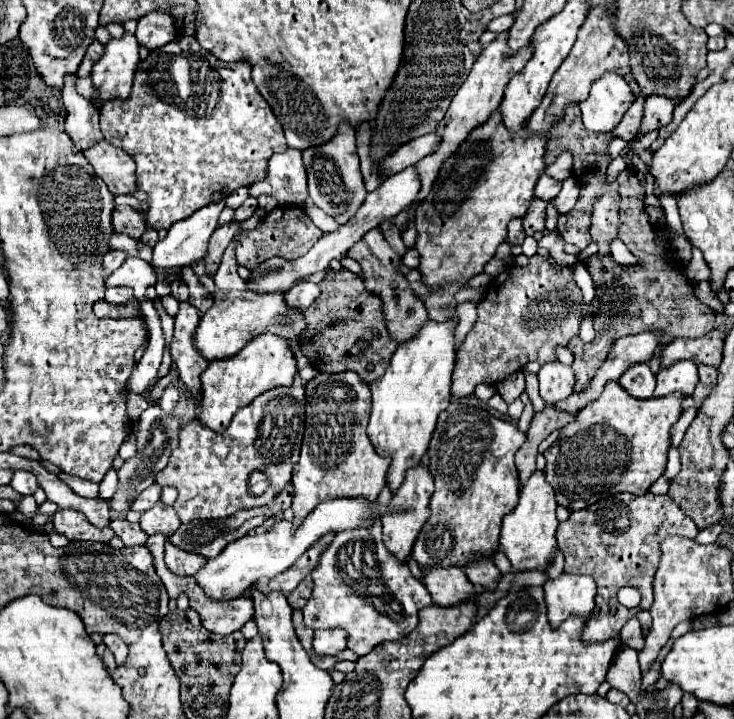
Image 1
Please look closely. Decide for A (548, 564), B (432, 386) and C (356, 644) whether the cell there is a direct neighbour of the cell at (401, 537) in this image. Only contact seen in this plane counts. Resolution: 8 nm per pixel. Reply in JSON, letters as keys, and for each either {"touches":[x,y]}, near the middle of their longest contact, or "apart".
{"A":"apart","B":{"touches":[405,472]},"C":{"touches":[385,544]}}

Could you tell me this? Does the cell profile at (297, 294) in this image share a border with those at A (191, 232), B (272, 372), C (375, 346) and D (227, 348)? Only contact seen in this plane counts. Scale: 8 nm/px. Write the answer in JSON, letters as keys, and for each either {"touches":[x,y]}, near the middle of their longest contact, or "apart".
{"A":"apart","B":"apart","C":{"touches":[315,298]},"D":{"touches":[290,305]}}

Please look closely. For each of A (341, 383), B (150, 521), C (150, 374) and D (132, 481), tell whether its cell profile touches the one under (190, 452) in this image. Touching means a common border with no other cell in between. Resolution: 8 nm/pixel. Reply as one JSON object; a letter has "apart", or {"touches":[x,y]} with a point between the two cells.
{"A":{"touches":[302,433]},"B":{"touches":[177,513]},"C":"apart","D":{"touches":[169,455]}}

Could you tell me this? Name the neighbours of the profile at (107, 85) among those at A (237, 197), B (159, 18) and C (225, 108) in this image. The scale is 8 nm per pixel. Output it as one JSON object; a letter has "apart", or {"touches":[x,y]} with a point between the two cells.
{"A":"apart","B":{"touches":[137,39]},"C":{"touches":[130,89]}}

